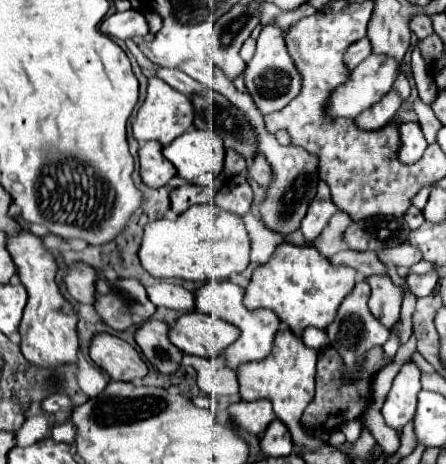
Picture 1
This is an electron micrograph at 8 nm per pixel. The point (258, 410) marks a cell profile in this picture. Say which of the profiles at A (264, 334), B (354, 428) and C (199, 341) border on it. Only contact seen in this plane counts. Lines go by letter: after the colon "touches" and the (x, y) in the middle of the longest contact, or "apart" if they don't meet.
A: apart
B: apart
C: apart

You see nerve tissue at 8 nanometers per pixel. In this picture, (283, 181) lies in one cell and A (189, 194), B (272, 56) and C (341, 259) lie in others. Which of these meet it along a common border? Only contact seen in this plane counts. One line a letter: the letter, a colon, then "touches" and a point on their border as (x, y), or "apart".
A: apart
B: touches (254, 103)
C: apart

